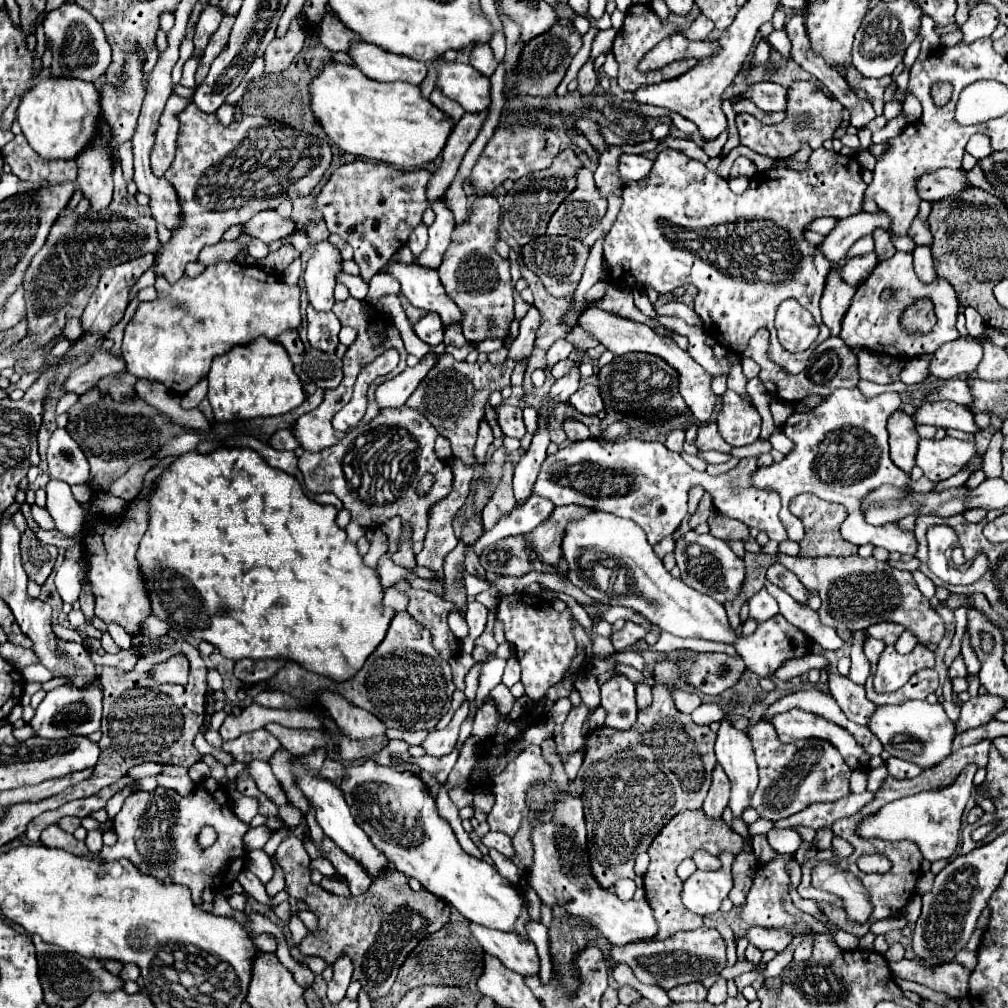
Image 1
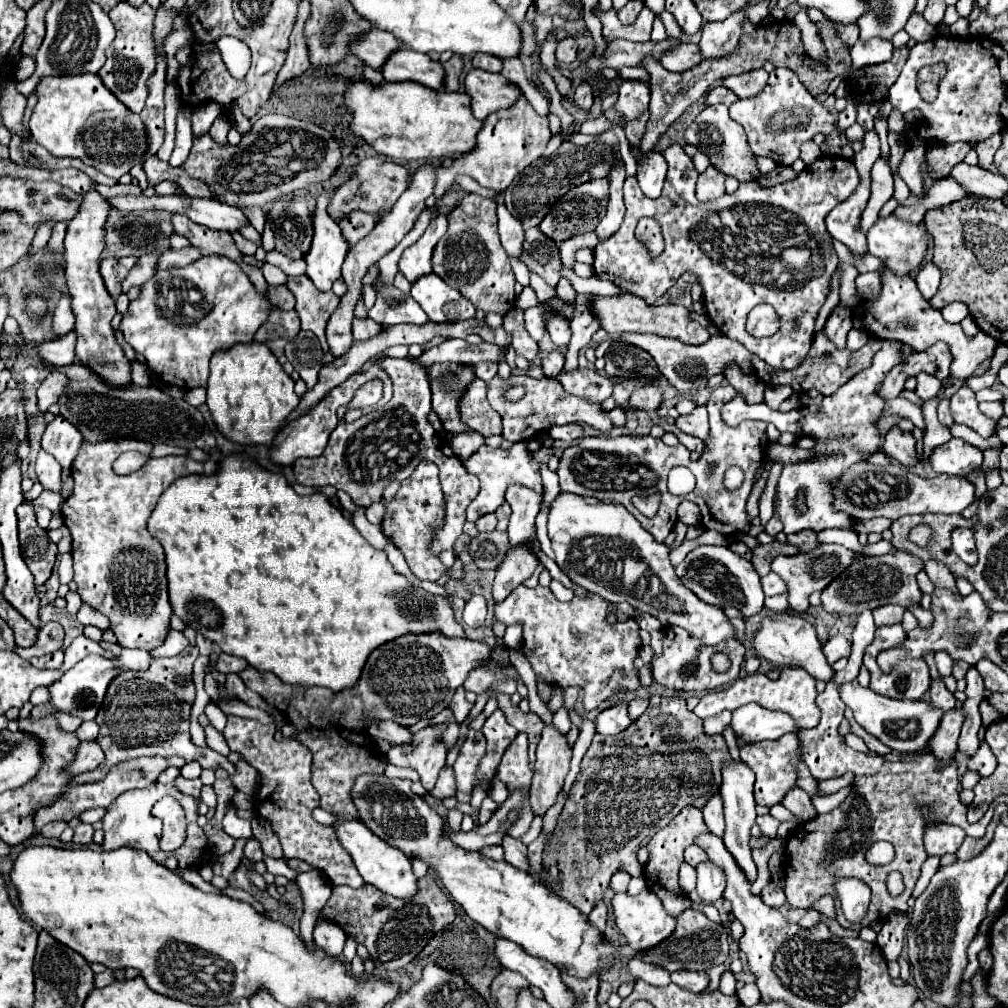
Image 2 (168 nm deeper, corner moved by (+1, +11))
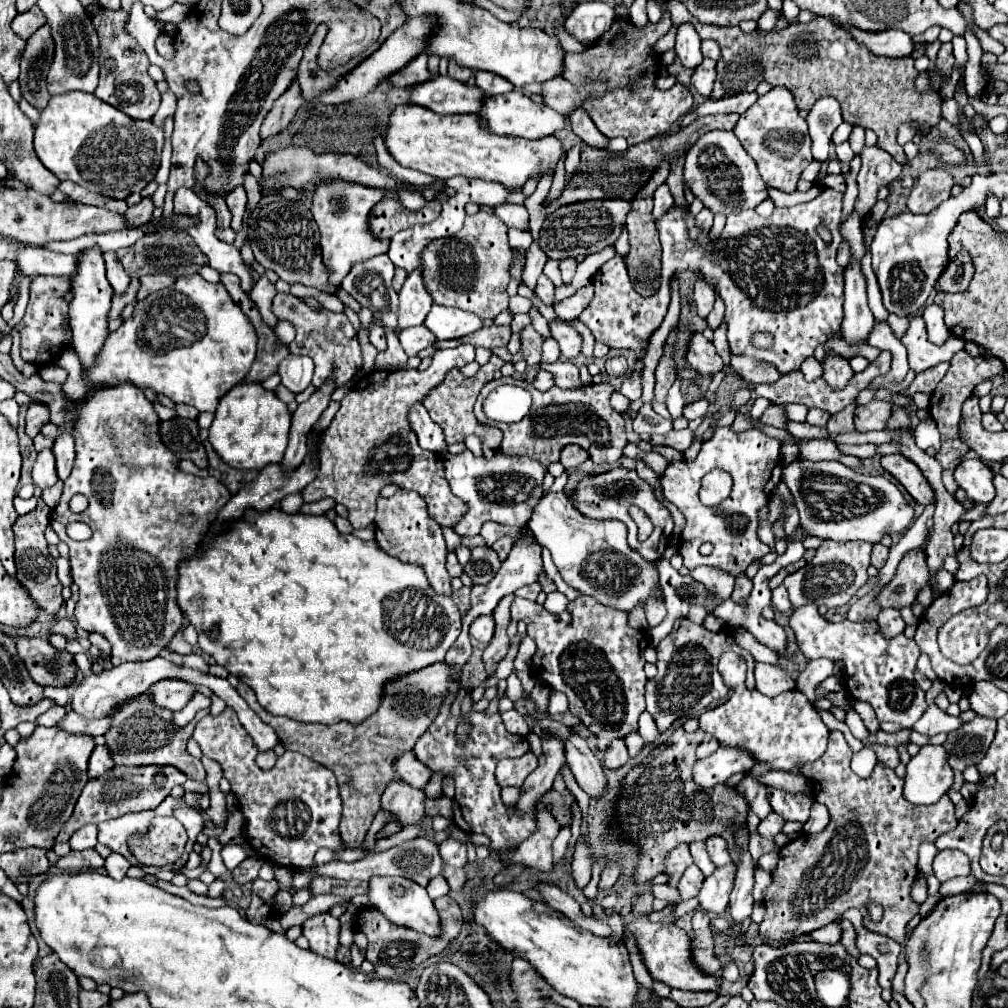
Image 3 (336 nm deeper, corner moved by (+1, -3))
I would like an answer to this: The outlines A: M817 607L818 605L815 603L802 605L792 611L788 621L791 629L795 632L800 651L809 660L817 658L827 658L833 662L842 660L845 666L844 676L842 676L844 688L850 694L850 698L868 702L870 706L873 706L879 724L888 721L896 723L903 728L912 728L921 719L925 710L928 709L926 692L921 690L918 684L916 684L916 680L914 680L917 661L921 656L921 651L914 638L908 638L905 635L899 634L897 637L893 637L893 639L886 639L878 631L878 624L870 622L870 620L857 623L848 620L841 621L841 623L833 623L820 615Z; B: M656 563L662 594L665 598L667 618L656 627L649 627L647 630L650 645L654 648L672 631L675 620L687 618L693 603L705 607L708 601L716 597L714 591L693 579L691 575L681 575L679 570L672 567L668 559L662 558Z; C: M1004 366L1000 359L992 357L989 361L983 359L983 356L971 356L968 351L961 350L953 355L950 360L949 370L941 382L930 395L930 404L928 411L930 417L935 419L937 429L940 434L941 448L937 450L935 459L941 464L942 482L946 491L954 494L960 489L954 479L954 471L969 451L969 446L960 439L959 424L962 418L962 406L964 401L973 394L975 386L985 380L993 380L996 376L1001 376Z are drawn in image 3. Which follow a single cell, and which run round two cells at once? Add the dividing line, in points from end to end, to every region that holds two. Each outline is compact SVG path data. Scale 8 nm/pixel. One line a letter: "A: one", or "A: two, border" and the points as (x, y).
A: one
B: one
C: one

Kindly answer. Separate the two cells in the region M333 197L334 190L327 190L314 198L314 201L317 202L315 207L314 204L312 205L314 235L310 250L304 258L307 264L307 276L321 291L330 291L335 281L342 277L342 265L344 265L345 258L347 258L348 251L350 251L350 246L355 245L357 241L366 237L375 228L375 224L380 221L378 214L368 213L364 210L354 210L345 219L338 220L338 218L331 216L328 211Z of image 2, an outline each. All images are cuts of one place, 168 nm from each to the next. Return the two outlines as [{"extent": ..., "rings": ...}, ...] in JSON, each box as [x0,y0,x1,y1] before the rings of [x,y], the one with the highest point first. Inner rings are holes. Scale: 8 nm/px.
[{"extent":[304,190,350,291],"rings":[[[327,190],[318,197],[314,198],[317,205],[312,205],[314,218],[312,224],[314,224],[314,235],[312,237],[312,244],[304,261],[307,264],[306,274],[309,276],[313,284],[321,291],[330,291],[331,286],[342,277],[342,265],[344,265],[345,258],[347,258],[348,251],[350,251],[350,244],[344,237],[340,220],[329,214],[328,207],[330,201],[334,197],[334,190]]]},{"extent":[340,210,380,246],"rings":[[[354,210],[345,219],[340,220],[340,227],[347,242],[353,246],[357,241],[366,237],[379,221],[380,216],[376,213]]]}]

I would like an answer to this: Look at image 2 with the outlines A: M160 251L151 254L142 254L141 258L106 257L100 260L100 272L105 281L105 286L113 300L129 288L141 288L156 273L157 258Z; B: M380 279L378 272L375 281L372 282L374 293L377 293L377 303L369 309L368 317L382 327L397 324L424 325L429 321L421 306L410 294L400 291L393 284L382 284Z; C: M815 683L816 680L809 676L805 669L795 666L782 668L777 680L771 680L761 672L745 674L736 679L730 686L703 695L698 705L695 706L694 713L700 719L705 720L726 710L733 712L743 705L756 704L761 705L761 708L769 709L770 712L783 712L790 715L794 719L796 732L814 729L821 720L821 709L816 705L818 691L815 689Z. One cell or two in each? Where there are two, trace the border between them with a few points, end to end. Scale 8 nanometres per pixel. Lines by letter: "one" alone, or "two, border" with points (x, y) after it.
A: two, border (136, 258), (122, 281), (122, 291)
B: one
C: one

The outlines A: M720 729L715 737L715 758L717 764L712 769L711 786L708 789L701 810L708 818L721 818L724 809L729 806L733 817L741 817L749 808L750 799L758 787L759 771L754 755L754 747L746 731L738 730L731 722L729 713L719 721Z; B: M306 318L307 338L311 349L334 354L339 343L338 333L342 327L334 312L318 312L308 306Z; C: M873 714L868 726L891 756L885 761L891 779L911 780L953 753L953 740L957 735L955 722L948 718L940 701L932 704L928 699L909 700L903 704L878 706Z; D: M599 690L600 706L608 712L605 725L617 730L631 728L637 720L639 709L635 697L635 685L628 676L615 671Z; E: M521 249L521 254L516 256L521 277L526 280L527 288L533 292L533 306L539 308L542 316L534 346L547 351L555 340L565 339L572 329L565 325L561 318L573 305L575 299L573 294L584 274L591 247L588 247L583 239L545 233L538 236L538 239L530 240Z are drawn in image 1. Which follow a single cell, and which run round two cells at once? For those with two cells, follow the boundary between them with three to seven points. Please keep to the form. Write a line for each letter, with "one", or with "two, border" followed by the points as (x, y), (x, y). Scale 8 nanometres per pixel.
A: two, border (717, 763), (721, 766), (730, 783), (730, 795), (726, 802), (727, 805)
B: one
C: two, border (891, 757), (906, 759), (915, 763), (922, 770)
D: one
E: two, border (521, 253), (526, 266), (539, 278), (542, 285), (552, 295), (572, 295)

